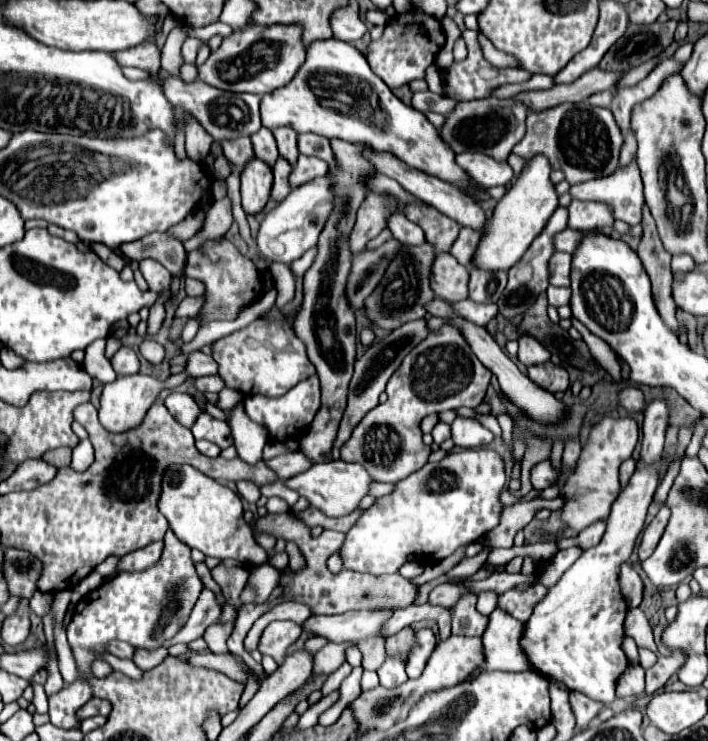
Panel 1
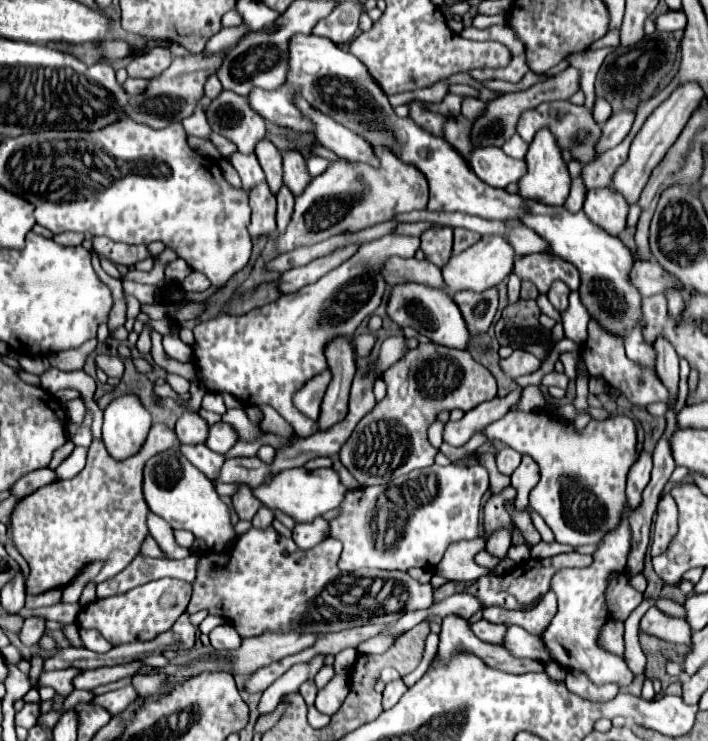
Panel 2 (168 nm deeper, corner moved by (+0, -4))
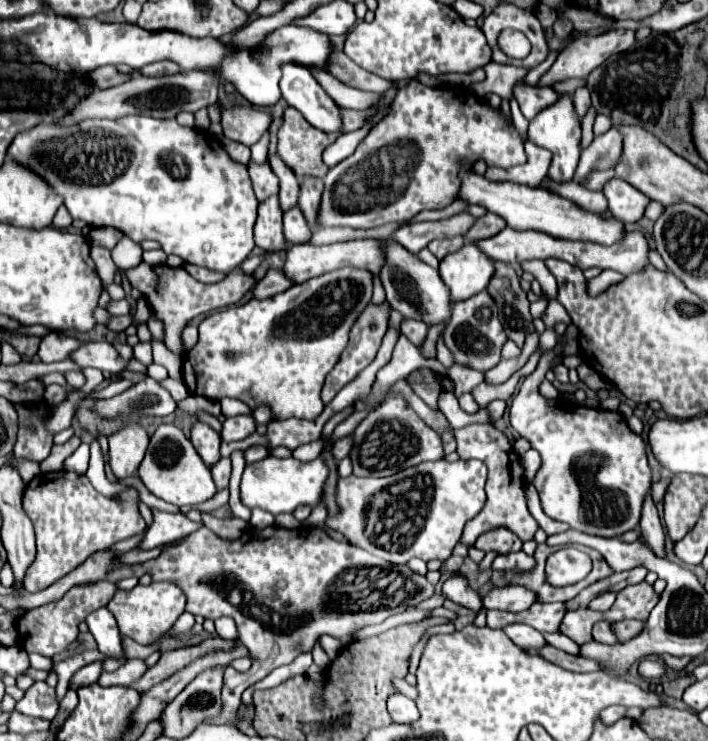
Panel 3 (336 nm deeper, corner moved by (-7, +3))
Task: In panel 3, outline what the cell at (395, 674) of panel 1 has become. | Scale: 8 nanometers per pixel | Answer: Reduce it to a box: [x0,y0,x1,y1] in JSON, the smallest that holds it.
[387,693,419,725]

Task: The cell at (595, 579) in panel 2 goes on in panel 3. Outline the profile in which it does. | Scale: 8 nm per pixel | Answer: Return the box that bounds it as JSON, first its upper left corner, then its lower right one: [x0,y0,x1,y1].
[547,547,591,583]

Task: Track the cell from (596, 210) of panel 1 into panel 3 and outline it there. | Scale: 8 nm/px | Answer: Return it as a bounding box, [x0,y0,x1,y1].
[603,177,649,223]

